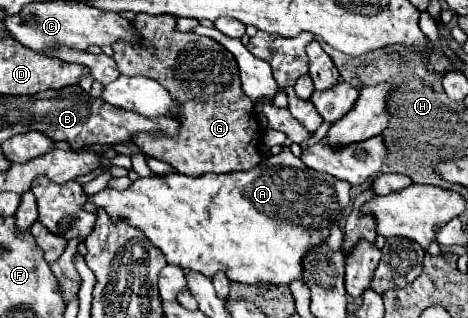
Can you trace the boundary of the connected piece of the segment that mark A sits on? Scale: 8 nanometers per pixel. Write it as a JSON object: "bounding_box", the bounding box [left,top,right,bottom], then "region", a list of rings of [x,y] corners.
{"bounding_box":[92,149,350,287],"region":[[[282,149],[278,155],[270,155],[262,161],[262,165],[256,165],[250,171],[238,171],[238,173],[224,173],[224,175],[216,175],[216,173],[206,173],[202,177],[188,177],[188,175],[180,175],[180,173],[170,173],[164,179],[160,177],[148,177],[148,179],[136,179],[128,189],[124,191],[116,191],[116,189],[104,189],[100,193],[96,193],[92,197],[96,207],[102,207],[108,211],[108,215],[118,221],[118,219],[126,219],[130,225],[138,227],[144,231],[144,235],[158,247],[164,251],[166,261],[170,265],[178,265],[182,269],[194,269],[200,271],[208,277],[214,277],[218,271],[224,271],[230,281],[240,281],[240,283],[248,283],[254,287],[278,287],[278,285],[290,285],[292,281],[302,281],[302,261],[306,257],[306,253],[310,253],[310,249],[316,249],[318,245],[326,243],[328,239],[328,231],[330,225],[340,221],[344,215],[344,209],[350,203],[350,185],[346,181],[340,181],[336,177],[330,177],[328,173],[320,173],[314,171],[306,165],[302,165],[302,161],[298,157],[294,157],[290,153],[290,149]]]}

